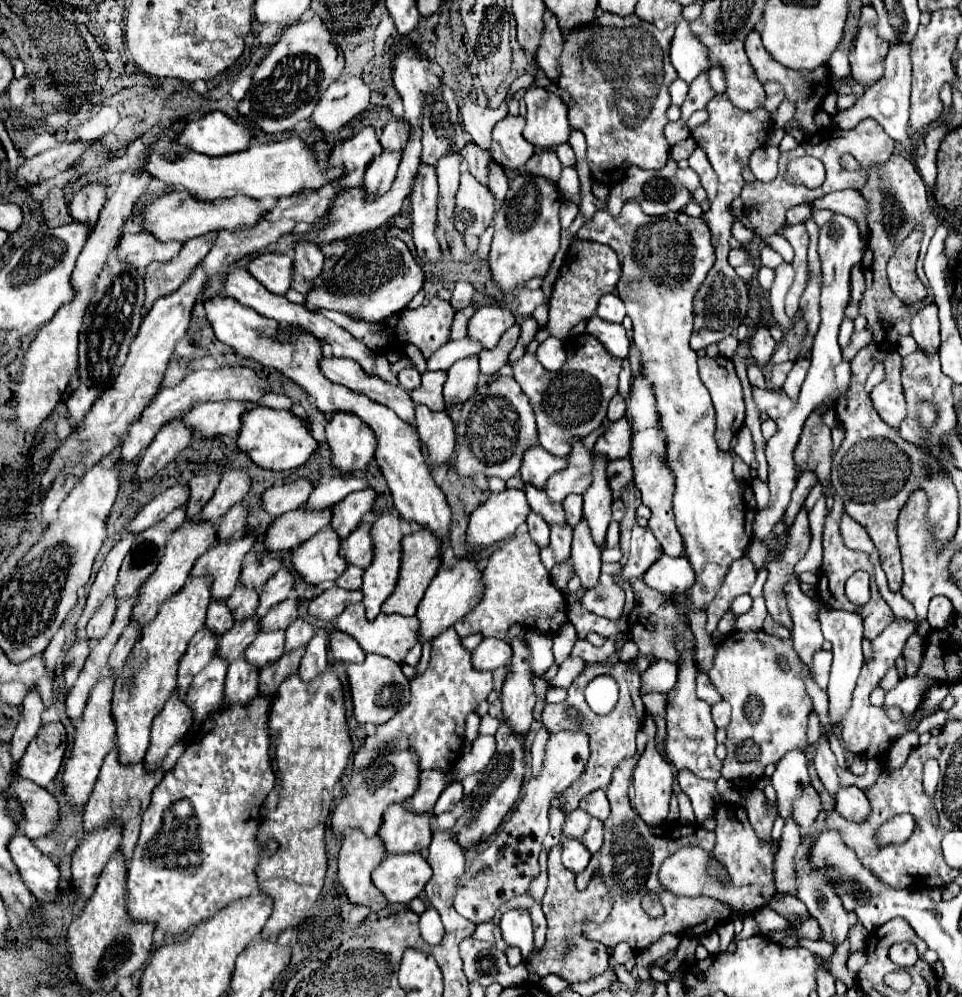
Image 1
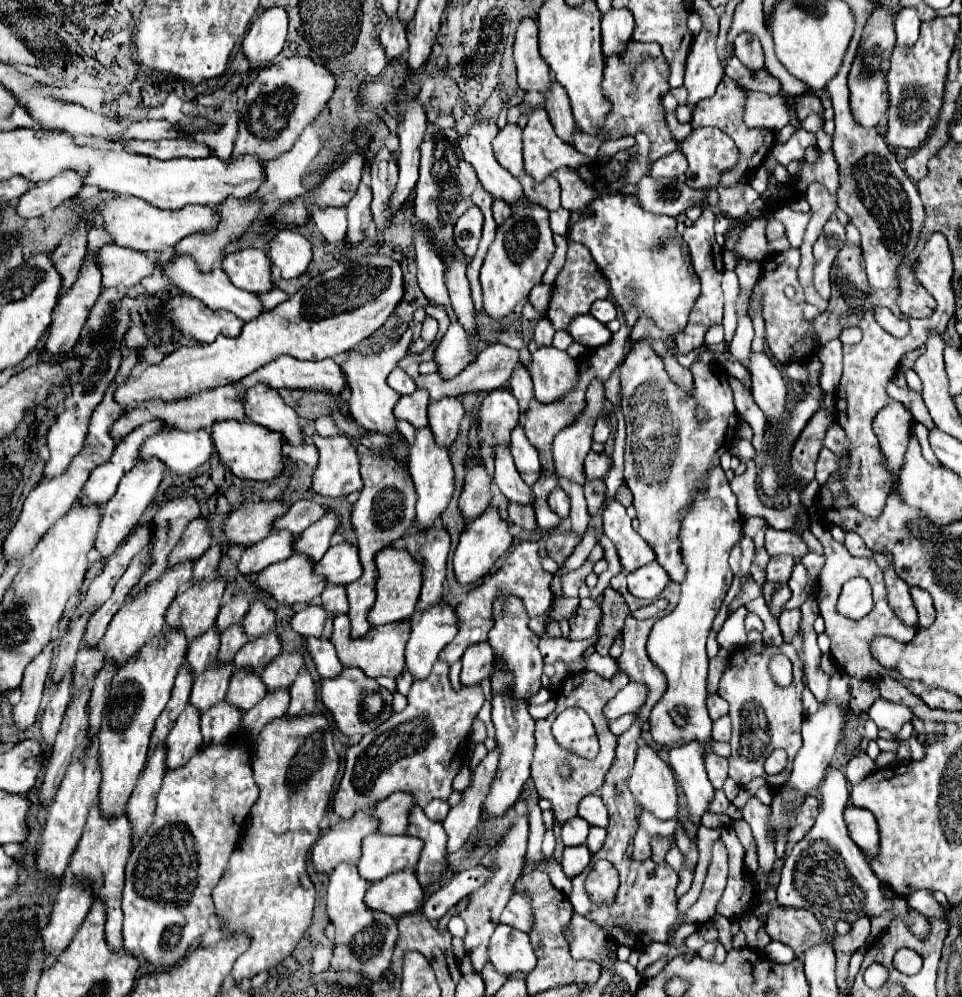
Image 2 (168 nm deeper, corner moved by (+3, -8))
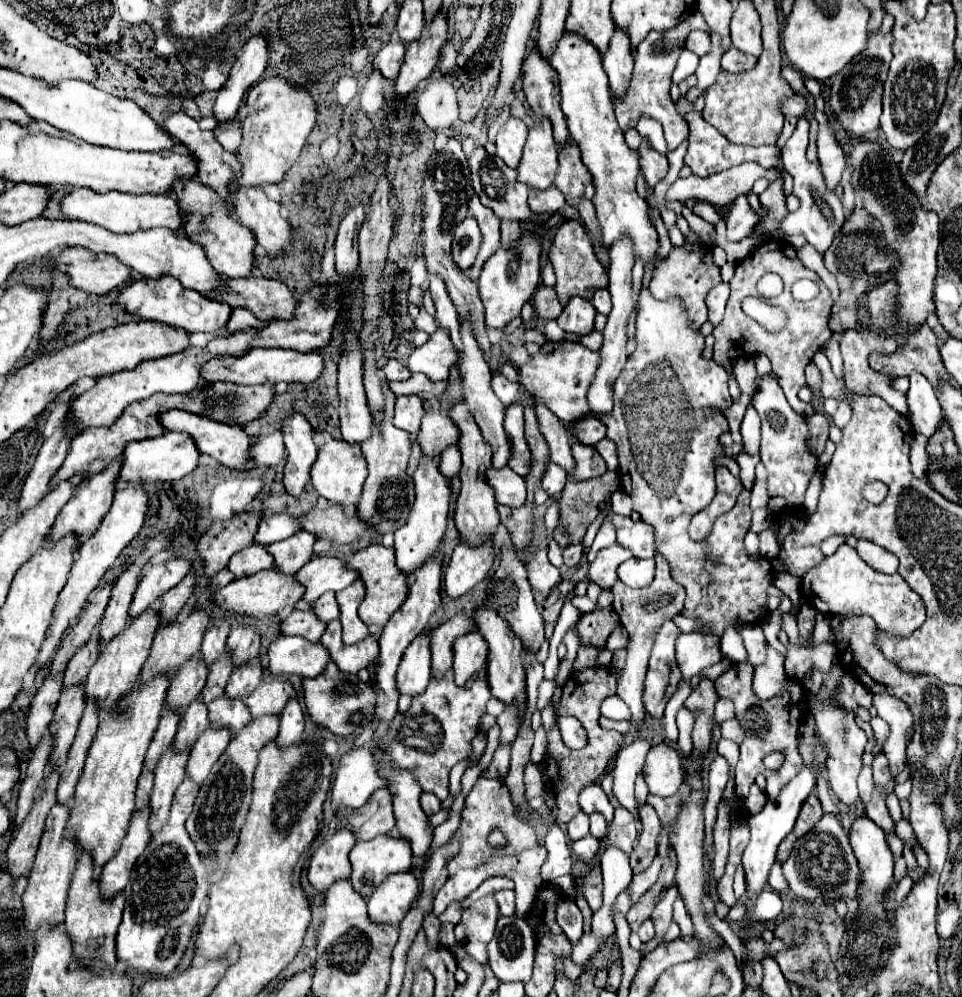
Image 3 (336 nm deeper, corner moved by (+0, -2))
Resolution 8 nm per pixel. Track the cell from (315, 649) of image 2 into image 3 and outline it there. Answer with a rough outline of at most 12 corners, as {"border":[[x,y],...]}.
{"border":[[279,637],[269,647],[275,675],[321,675],[331,655],[305,637]]}

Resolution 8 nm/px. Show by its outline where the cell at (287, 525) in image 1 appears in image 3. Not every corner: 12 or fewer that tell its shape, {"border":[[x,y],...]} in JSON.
{"border":[[253,543],[231,557],[227,569],[239,579],[273,565],[265,545]]}

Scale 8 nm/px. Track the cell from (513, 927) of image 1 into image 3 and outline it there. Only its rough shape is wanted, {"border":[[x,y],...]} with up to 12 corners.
{"border":[[499,917],[489,967],[529,981],[535,935],[527,919]]}

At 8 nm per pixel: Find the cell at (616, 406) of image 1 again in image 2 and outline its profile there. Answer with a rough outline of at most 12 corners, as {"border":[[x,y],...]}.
{"border":[[608,417],[596,421],[592,439],[606,443],[610,437]]}

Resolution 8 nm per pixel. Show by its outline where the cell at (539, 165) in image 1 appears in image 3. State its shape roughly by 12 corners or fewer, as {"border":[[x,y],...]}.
{"border":[[529,189],[533,213],[559,211],[565,205],[563,193],[549,189]]}

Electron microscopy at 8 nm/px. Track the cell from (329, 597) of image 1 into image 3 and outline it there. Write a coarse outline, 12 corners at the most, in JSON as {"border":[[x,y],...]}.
{"border":[[295,609],[283,623],[283,635],[319,641],[327,623],[313,609]]}

